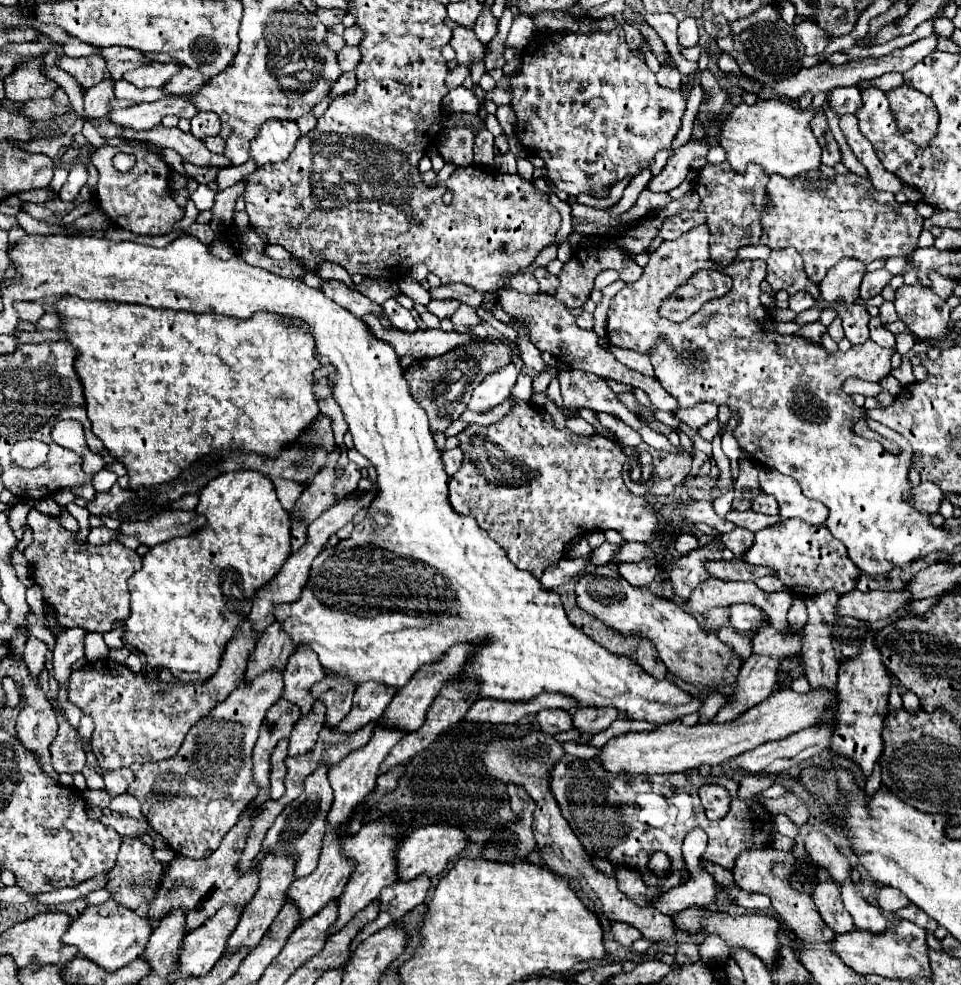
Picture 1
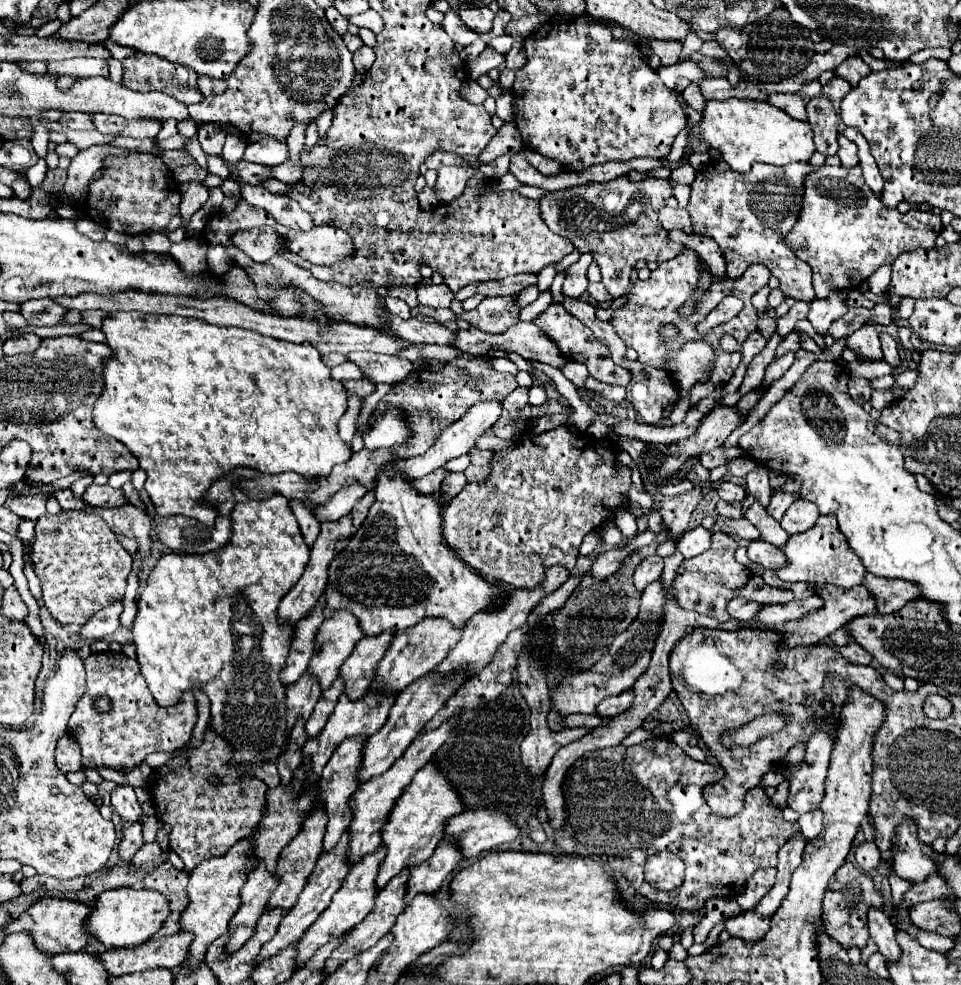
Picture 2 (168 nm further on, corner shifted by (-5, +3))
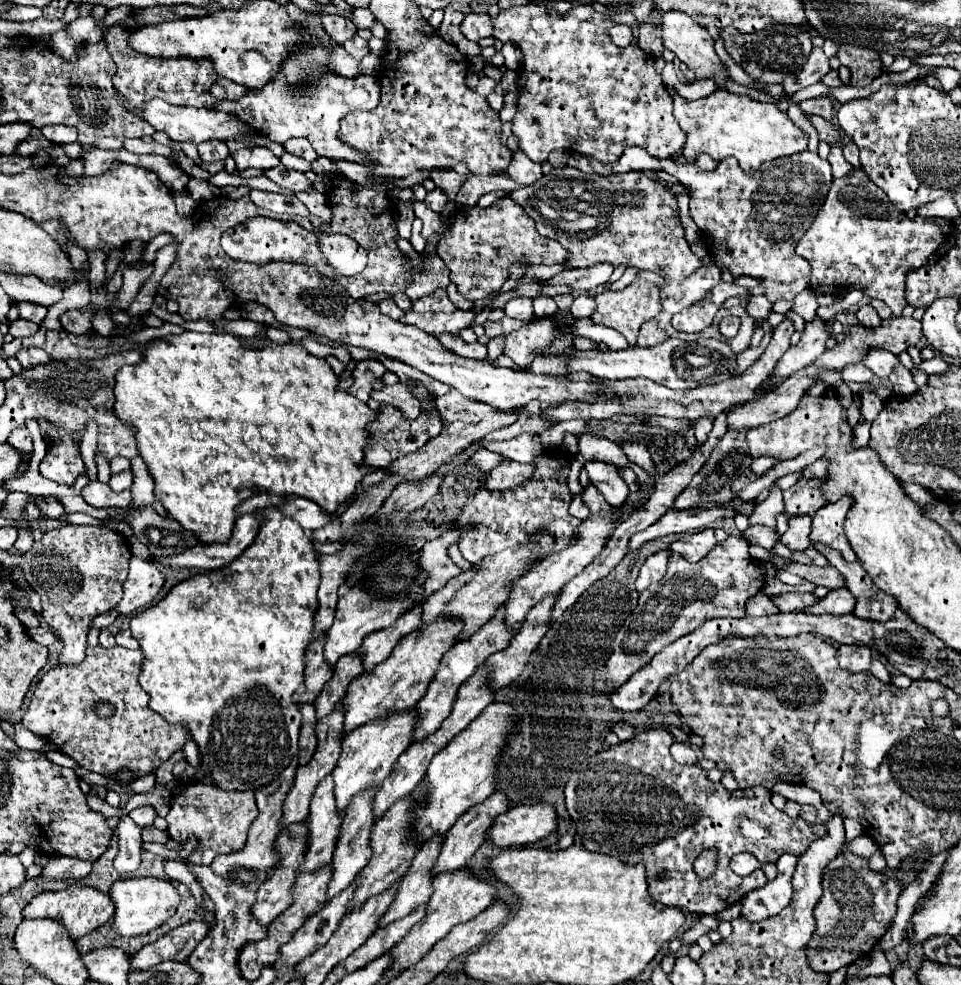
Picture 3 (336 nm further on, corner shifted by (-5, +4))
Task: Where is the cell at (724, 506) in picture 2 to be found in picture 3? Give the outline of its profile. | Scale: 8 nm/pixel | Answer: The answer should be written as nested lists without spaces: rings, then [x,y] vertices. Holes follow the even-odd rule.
[[[718,507],[702,509],[702,511],[698,511],[698,509],[686,509],[686,511],[670,509],[660,521],[656,521],[648,529],[636,533],[630,539],[628,551],[634,551],[634,549],[642,547],[642,543],[646,543],[650,539],[658,539],[658,537],[670,535],[670,533],[694,533],[694,531],[700,531],[700,529],[716,523],[718,519],[734,517],[734,515],[736,513],[732,509],[718,509]]]

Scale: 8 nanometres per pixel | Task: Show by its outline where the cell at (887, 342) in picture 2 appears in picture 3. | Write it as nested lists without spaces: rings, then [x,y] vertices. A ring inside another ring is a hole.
[[[902,363],[896,365],[896,369],[892,371],[892,375],[888,379],[892,383],[892,391],[898,395],[908,397],[908,395],[916,395],[916,391],[918,391],[918,387],[912,379],[912,373],[906,367],[902,367]]]

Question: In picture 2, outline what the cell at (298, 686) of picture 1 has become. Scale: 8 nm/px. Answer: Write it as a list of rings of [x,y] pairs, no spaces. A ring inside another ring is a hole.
[[[338,610],[322,622],[314,640],[314,656],[308,664],[308,672],[318,680],[322,690],[330,688],[338,678],[338,668],[362,636],[358,620],[346,610]]]

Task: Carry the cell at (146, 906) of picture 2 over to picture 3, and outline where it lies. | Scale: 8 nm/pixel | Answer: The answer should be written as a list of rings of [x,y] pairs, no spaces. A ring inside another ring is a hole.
[[[130,877],[116,881],[110,891],[112,899],[116,901],[116,913],[114,913],[114,931],[126,937],[134,935],[146,935],[152,929],[160,927],[168,917],[176,913],[176,907],[180,905],[180,895],[176,887],[164,879],[164,877]]]

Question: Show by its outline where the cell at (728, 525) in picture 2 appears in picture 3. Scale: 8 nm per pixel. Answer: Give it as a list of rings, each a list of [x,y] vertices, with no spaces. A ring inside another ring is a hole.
[[[762,525],[748,527],[748,529],[744,531],[744,535],[746,535],[748,541],[758,543],[758,545],[762,545],[762,547],[766,547],[766,549],[774,549],[774,545],[780,541],[780,535],[778,535],[776,529],[772,529],[772,527],[762,527]]]

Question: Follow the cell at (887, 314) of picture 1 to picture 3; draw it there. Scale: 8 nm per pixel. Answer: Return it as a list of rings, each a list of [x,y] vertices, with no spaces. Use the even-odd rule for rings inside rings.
[[[872,305],[860,307],[858,313],[856,313],[856,317],[858,317],[858,321],[860,321],[864,327],[878,327],[878,325],[880,325],[880,317],[878,317],[878,313],[874,311]]]

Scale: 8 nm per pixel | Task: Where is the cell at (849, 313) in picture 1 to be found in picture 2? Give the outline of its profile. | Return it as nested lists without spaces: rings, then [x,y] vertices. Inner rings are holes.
[[[862,324],[856,332],[848,336],[848,348],[868,356],[870,360],[882,360],[882,348],[878,340],[878,332],[872,324]]]

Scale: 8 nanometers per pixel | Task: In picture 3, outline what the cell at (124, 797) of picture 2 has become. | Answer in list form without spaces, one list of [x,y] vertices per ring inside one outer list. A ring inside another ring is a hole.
[[[122,817],[116,831],[118,831],[118,849],[120,851],[114,859],[114,869],[132,873],[140,865],[140,853],[142,853],[140,827],[130,817]]]

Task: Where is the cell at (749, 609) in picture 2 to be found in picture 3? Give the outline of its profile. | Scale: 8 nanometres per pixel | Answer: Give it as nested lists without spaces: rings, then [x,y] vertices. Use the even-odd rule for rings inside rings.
[[[758,593],[754,595],[748,603],[746,603],[746,615],[752,617],[762,617],[762,615],[772,615],[772,613],[780,613],[780,609],[774,605],[774,601],[766,595],[766,593]]]

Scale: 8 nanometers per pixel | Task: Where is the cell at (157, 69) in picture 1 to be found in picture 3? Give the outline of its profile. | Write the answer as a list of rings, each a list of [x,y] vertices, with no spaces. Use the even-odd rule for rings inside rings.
[[[122,25],[108,27],[104,33],[106,47],[118,67],[112,83],[114,83],[114,89],[126,99],[126,103],[130,103],[132,107],[140,107],[154,97],[164,99],[170,105],[182,105],[182,107],[192,105],[192,107],[210,109],[216,103],[214,95],[210,95],[210,85],[216,83],[220,79],[220,75],[214,71],[210,59],[200,59],[200,61],[158,59],[158,57],[134,53],[134,49],[128,47],[128,43],[126,43],[126,35],[128,35],[128,29],[124,29]]]

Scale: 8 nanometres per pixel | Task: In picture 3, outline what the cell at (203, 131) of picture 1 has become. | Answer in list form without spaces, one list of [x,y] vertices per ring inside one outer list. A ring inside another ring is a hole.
[[[208,141],[208,143],[202,143],[202,145],[198,145],[198,153],[200,153],[200,159],[206,161],[206,163],[224,161],[224,159],[230,155],[226,143],[222,143],[222,141]]]

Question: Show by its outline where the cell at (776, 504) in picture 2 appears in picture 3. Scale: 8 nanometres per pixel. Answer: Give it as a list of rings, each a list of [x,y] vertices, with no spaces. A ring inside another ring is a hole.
[[[820,477],[800,479],[794,487],[784,491],[784,509],[788,517],[794,515],[814,515],[820,507],[826,505],[826,497],[822,495],[822,483]]]

